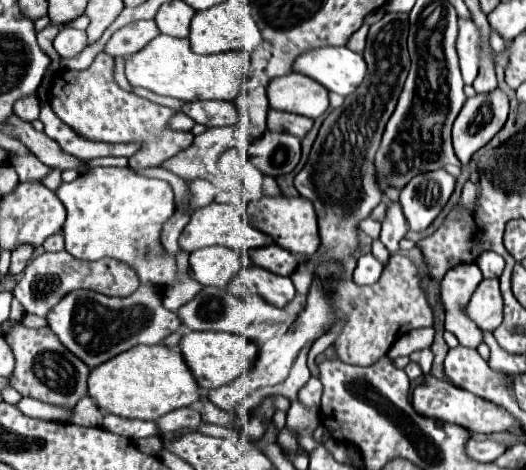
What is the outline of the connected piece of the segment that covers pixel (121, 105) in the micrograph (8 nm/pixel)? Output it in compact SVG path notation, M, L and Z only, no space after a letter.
M101 52L91 68L83 72L59 70L49 92L53 112L80 136L95 142L143 142L143 148L133 156L133 170L161 166L167 158L185 150L193 142L191 132L175 132L167 128L167 120L175 110L157 106L145 98L121 90L113 80L113 58Z

